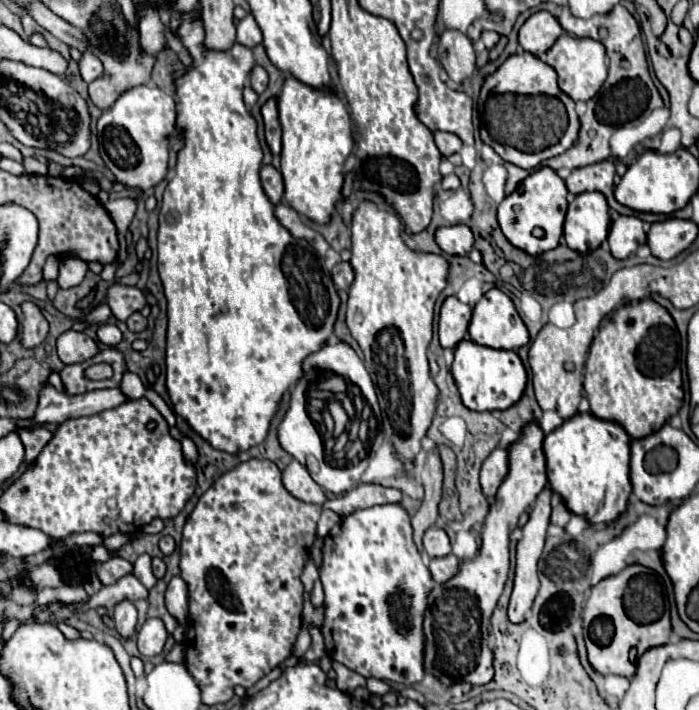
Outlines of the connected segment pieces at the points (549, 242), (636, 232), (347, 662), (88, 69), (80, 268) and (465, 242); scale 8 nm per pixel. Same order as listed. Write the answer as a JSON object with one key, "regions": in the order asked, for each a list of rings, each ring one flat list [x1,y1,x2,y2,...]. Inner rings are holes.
{"regions":[[[543,166,529,174,519,188,509,194,501,204,499,204,499,226,505,234,505,238,519,250,527,252,529,256,541,256,547,250,553,250,559,246,559,240,563,236,563,220,567,212,567,188,565,182,557,176,555,170],[519,206,519,210,515,210],[541,228,543,236,537,238,535,230]],[[619,216,611,224,607,242,609,242,611,254,615,258,629,258,631,254,637,252,639,246,643,246,647,242,643,222,637,216]],[[401,504,373,506,341,518,323,540,319,580,325,590,325,620,321,624,321,634,325,638,327,656,365,678,379,678,399,686,421,682,425,674,421,622,427,590,431,590,433,580,413,544,411,522],[393,596,399,596,399,608,391,602]],[[83,52,81,60,77,64,79,64,79,74,81,74,81,78,85,82,93,82,95,78,99,78,103,74,101,62,93,54,89,54,89,52]],[[67,256,61,260,61,266,59,266,59,278,57,278,57,284,59,288,67,290,67,288,73,288,77,284,83,282,87,274,87,264,75,256]],[[449,226,435,232,435,240,449,256,467,256,473,248,473,232,469,226]]]}

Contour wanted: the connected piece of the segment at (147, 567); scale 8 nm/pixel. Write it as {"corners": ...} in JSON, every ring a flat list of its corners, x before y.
{"corners":[[140,557,134,563,133,574,134,576,148,589,151,590,153,586,157,583,152,571,152,558]]}

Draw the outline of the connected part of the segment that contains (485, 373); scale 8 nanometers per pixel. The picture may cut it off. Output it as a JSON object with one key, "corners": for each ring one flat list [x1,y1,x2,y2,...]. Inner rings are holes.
{"corners":[[461,340,457,344,451,372,457,382,463,404,469,410,479,410,479,412,511,408,523,396,523,390,527,384,525,366,513,350,491,350,471,340]]}

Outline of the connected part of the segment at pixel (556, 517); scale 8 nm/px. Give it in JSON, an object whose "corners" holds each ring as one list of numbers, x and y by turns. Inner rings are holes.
{"corners":[[559,502,557,506,553,506,553,514,551,514,551,524,559,526,559,528,565,528,567,522,571,518,571,512,563,506,563,502]]}

